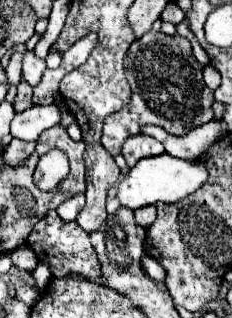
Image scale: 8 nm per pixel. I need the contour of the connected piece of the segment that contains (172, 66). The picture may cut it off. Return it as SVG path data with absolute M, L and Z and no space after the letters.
M147 31L141 39L133 41L133 45L129 47L127 57L125 57L125 75L127 75L127 81L131 85L131 101L127 107L123 107L121 111L117 111L115 115L105 119L103 137L101 137L103 147L111 155L121 153L123 143L129 137L137 135L141 131L141 127L145 127L145 125L159 125L173 135L185 135L191 127L199 127L203 123L209 123L213 119L213 109L211 109L213 91L203 83L201 71L203 71L203 65L191 53L191 43L185 37L179 37L179 35L171 37L165 33Z

